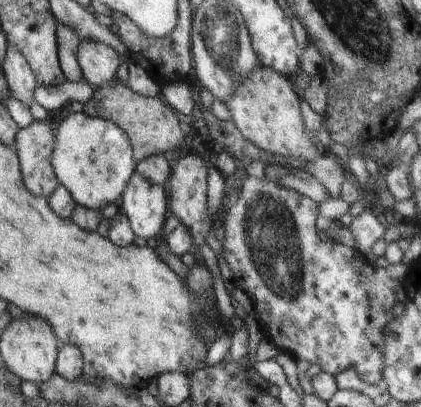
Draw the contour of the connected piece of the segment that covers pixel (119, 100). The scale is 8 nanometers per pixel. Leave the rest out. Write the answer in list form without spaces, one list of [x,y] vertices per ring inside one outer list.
[[[116,79],[112,84],[94,89],[88,103],[84,103],[83,112],[93,118],[109,119],[125,131],[130,138],[133,156],[136,161],[153,154],[165,154],[177,150],[184,144],[185,134],[179,124],[180,116],[162,96],[144,97],[133,92],[125,82]]]

